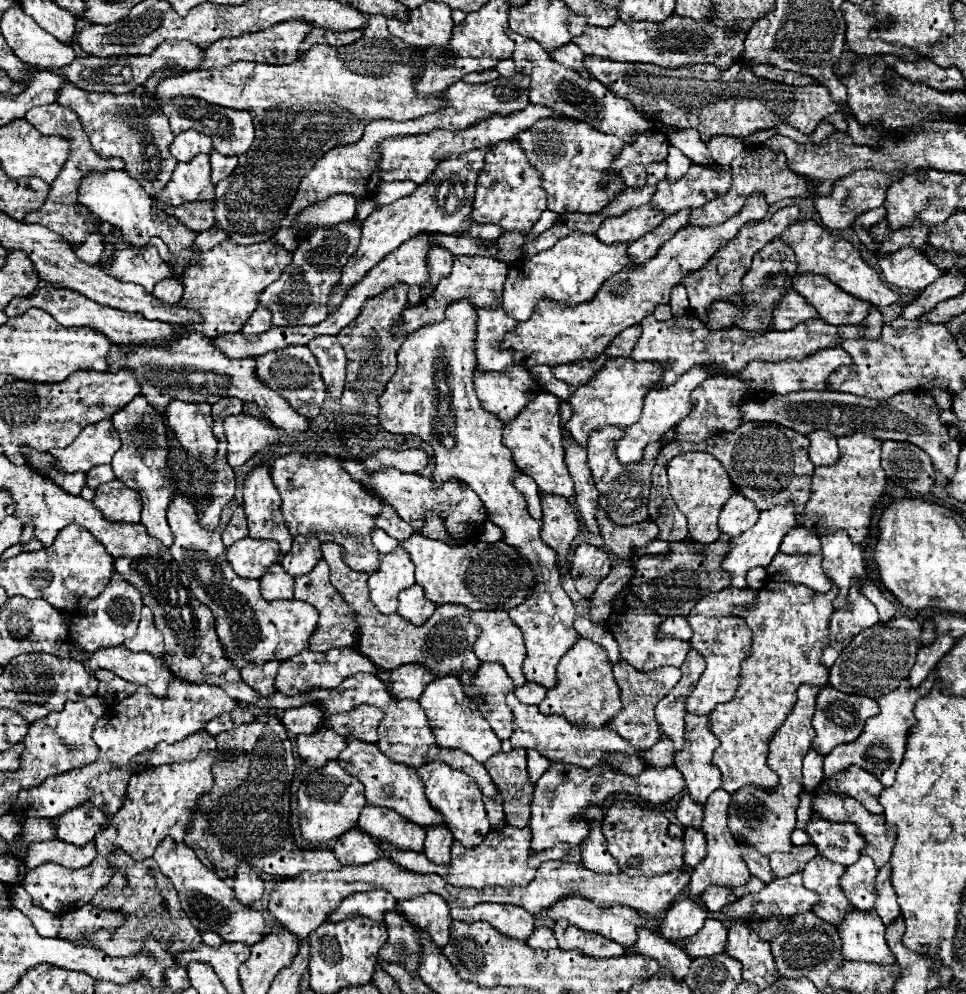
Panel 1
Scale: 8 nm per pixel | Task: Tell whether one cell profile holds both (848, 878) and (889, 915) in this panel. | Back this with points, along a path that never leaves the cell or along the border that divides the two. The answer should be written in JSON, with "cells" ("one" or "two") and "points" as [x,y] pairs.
{"cells":"two","points":[[873,911],[874,902],[877,898],[875,891],[875,881],[879,871]]}

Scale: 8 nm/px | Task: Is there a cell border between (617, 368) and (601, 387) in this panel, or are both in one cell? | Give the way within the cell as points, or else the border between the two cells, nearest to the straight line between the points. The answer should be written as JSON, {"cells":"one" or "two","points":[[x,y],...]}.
{"cells":"one","points":[[610,378]]}

